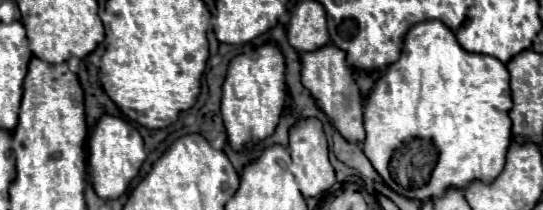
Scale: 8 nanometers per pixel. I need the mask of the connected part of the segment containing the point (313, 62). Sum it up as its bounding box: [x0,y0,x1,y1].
[302,44,364,144]

